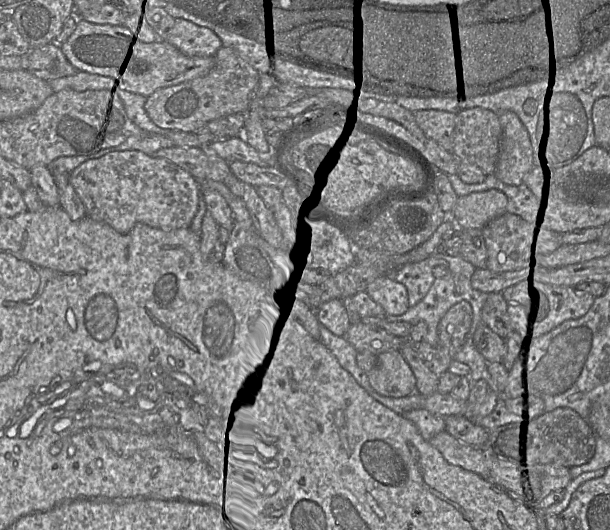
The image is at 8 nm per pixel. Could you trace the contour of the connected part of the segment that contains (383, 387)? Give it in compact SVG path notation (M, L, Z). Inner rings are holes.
M400 350L383 352L376 357L375 367L368 374L371 388L380 395L404 397L416 392L416 379Z

